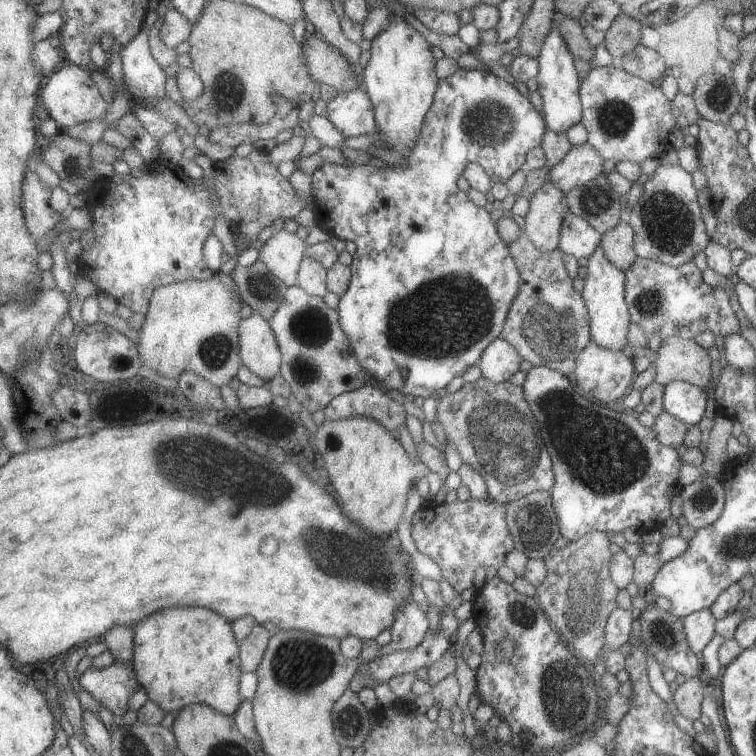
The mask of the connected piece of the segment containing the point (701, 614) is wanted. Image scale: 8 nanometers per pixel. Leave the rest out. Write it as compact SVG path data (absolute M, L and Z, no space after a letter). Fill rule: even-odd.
M703 609L681 619L688 647L693 654L699 654L716 634L714 631L716 618L710 613L710 609Z

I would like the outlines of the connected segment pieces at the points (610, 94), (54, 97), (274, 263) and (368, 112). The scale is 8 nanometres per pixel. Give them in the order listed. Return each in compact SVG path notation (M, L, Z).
M613 66L592 68L580 79L578 95L582 108L580 123L587 131L586 141L599 153L603 160L633 161L640 163L649 156L658 156L666 152L670 145L667 142L674 126L670 102L661 94L657 84L645 82L625 70Z
M67 62L51 75L42 87L42 102L62 128L74 127L97 119L105 119L110 126L114 126L119 118L123 118L131 110L132 101L126 92L116 95L111 103L105 102L101 90L93 82L90 71L91 69Z
M286 228L275 231L274 235L259 250L259 258L288 287L298 284L302 260L306 257L308 245L297 233Z
M359 88L341 91L328 102L326 117L346 137L361 137L377 129L374 104L368 92Z

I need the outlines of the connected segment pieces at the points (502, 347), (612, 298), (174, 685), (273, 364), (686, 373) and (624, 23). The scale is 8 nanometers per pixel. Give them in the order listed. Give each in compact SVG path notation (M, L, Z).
M497 337L485 349L478 366L481 376L499 384L509 380L509 377L518 370L521 360L520 353L513 348L513 345Z
M601 247L587 257L587 274L582 289L582 299L588 312L589 338L597 346L625 352L627 326L630 323L627 304L624 301L624 271L617 270L606 258Z
M173 608L165 609L143 619L134 628L135 658L134 669L138 682L144 688L147 696L153 702L160 705L165 712L176 715L185 707L195 703L209 705L217 712L232 716L239 728L239 732L247 737L256 747L263 742L255 732L253 722L253 702L243 700L240 693L240 678L242 670L242 658L240 642L237 640L233 625L225 616L221 616L213 609L207 608Z
M253 313L250 317L243 319L240 324L240 353L244 366L250 368L257 376L265 382L273 380L275 376L282 374L282 350L278 343L276 333L272 324L265 316Z
M665 337L655 351L653 382L665 386L669 381L687 381L704 388L710 378L710 357L692 339Z
M620 12L604 32L604 48L612 57L622 57L639 44L641 27L639 21Z

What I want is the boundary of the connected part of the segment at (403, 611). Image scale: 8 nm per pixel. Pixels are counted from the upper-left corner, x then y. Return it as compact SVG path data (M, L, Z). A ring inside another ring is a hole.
M411 597L396 610L395 622L390 630L391 642L379 649L375 660L421 644L425 633L429 630L429 618Z

